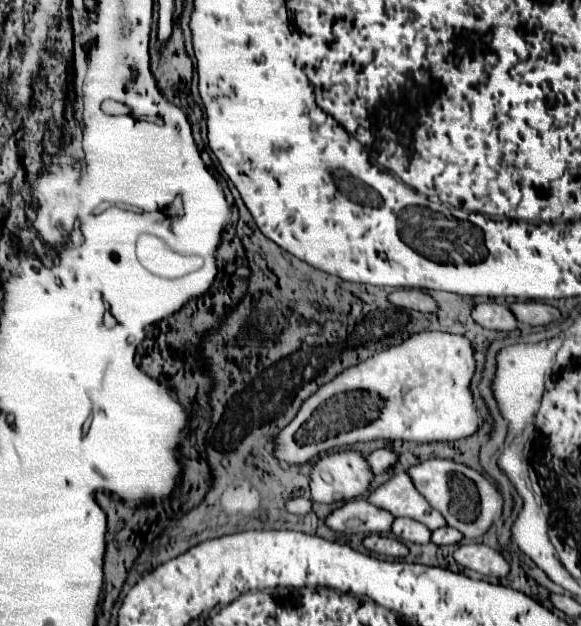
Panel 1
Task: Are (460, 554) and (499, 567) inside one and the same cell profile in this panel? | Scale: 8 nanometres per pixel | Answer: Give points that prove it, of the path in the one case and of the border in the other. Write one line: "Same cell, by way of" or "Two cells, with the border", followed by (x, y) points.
Same cell, by way of (482, 553)

